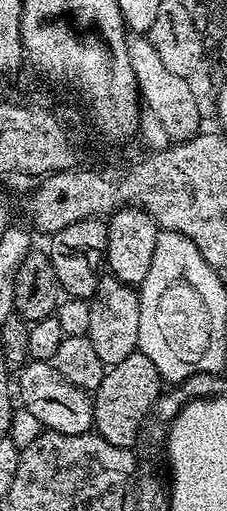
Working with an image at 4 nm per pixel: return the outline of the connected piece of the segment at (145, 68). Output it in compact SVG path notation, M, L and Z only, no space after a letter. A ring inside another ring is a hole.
M132 34L127 37L127 44L129 61L137 78L139 97L143 104L139 115L139 133L143 136L147 149L160 151L190 140L201 129L200 106L190 86L191 81L165 69L164 62L157 57L156 48L152 46L149 37Z

